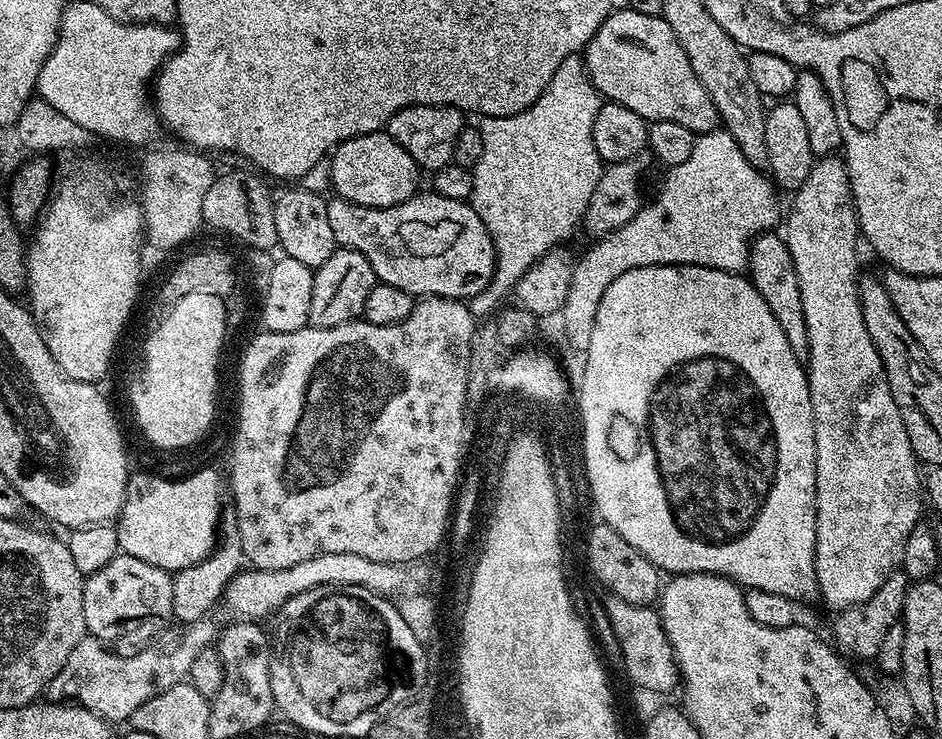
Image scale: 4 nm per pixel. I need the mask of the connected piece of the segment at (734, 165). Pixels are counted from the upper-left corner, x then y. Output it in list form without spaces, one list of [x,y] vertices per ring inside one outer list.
[[[717,130],[699,133],[690,158],[686,158],[682,166],[669,168],[663,174],[665,176],[660,184],[660,193],[653,198],[652,204],[645,203],[641,206],[638,214],[634,214],[634,218],[630,218],[626,226],[614,230],[609,236],[599,237],[593,243],[596,245],[589,252],[582,253],[580,260],[578,256],[573,263],[570,290],[566,290],[566,302],[558,313],[558,319],[564,327],[564,336],[568,339],[569,346],[580,354],[587,353],[590,346],[598,302],[602,302],[606,286],[610,286],[610,282],[614,282],[618,274],[655,264],[693,264],[740,274],[747,269],[752,241],[762,232],[773,231],[777,227],[776,223],[781,223],[782,208],[780,212],[773,181],[761,169],[746,162],[746,154],[742,154],[738,142],[734,142],[729,132]]]

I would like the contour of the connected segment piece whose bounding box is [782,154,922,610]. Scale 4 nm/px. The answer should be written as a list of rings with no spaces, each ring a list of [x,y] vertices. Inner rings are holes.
[[[839,155],[821,156],[813,163],[806,182],[795,189],[792,209],[787,209],[786,223],[782,235],[788,244],[790,258],[794,258],[794,270],[798,274],[798,286],[802,290],[802,310],[806,313],[806,334],[808,335],[808,389],[812,403],[814,418],[814,434],[816,435],[816,577],[818,578],[819,599],[825,600],[832,610],[849,608],[861,604],[871,598],[890,578],[890,574],[900,568],[902,546],[906,546],[906,538],[910,538],[910,530],[921,523],[920,500],[922,504],[922,472],[918,467],[916,456],[912,453],[910,438],[906,434],[906,426],[902,422],[902,414],[894,402],[894,394],[890,394],[890,386],[886,378],[886,370],[882,366],[882,358],[878,358],[878,350],[874,342],[870,342],[870,333],[866,330],[866,322],[862,320],[860,305],[860,286],[858,271],[856,272],[856,239],[861,239],[860,221],[856,215],[856,203],[852,201],[852,182],[848,179],[847,163]]]

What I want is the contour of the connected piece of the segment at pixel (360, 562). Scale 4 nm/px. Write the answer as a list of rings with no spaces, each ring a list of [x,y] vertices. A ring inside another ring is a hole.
[[[319,552],[314,558],[306,558],[306,562],[298,562],[298,566],[290,566],[286,570],[266,570],[254,567],[241,570],[226,586],[222,604],[223,607],[228,607],[228,612],[232,615],[229,617],[236,620],[264,622],[267,616],[275,617],[281,606],[294,594],[302,594],[306,590],[319,588],[321,585],[362,586],[366,590],[376,592],[379,596],[396,598],[401,594],[418,590],[415,583],[416,573],[412,570],[405,570],[404,567],[399,569],[395,564],[374,562],[358,554]]]

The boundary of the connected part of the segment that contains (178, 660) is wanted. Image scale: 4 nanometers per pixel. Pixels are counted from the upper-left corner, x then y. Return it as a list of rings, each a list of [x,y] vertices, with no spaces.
[[[212,618],[174,628],[161,632],[152,643],[133,656],[119,656],[95,636],[85,634],[78,646],[70,650],[66,666],[62,666],[62,670],[58,670],[58,674],[54,674],[48,683],[47,699],[52,702],[75,702],[109,722],[127,722],[142,702],[154,698],[154,694],[162,694],[162,690],[170,690],[170,686],[185,683],[195,656],[209,647],[218,635],[218,624]]]

